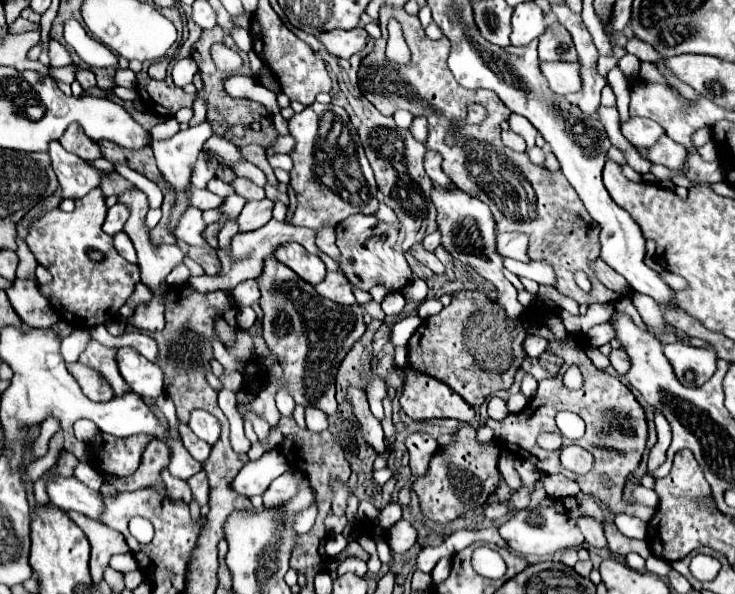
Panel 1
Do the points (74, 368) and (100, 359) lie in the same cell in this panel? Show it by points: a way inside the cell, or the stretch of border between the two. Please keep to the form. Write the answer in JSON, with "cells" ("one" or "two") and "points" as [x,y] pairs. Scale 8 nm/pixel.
{"cells":"two","points":[[79,360],[79,363],[83,363],[83,365],[98,369],[99,373],[111,384],[116,396]]}

